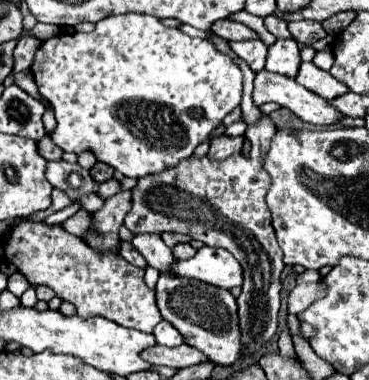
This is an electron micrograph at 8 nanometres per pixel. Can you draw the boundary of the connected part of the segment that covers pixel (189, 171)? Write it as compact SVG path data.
M261 115L255 125L248 127L245 137L251 142L249 157L227 157L223 161L211 161L205 157L187 157L179 165L165 169L163 173L151 173L141 177L137 185L131 189L131 211L127 213L125 227L133 235L141 233L183 233L191 239L201 241L209 247L227 249L243 267L243 291L237 299L239 305L239 325L241 325L241 343L249 351L259 351L277 329L277 311L279 311L279 291L281 291L281 271L283 271L283 251L277 245L277 237L271 227L271 213L265 203L265 195L269 189L269 177L263 169L263 157L271 144L275 133L275 123L269 115Z

